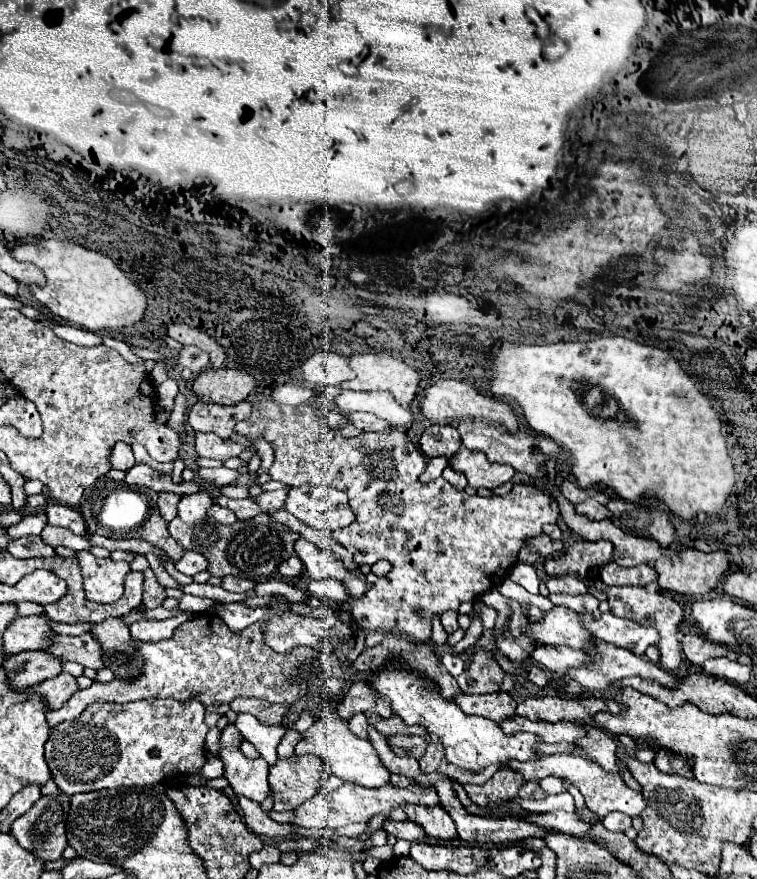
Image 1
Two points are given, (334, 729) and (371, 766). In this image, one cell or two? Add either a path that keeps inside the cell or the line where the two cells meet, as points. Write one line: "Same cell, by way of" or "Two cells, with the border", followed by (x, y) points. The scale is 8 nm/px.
Same cell, by way of (347, 753)

